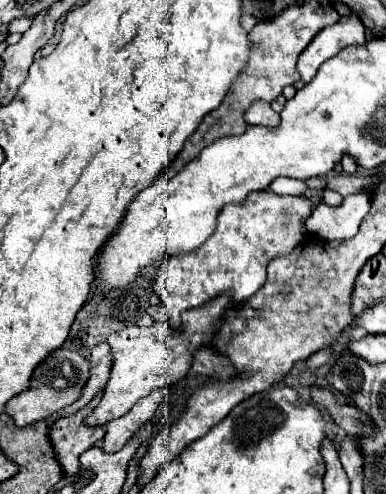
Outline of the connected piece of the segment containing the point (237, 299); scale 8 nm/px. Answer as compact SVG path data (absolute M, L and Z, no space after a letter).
M257 191L257 193L251 193L239 205L225 205L219 211L217 227L215 227L213 235L195 253L177 255L177 257L169 257L163 261L153 289L167 309L195 309L195 307L201 307L201 305L213 301L215 297L219 297L221 293L227 293L227 291L231 293L233 303L241 303L263 287L267 263L273 257L289 253L297 245L297 241L301 241L301 237L305 237L305 233L307 233L305 221L309 215L311 215L311 199L291 197L291 195L279 197L271 191Z

